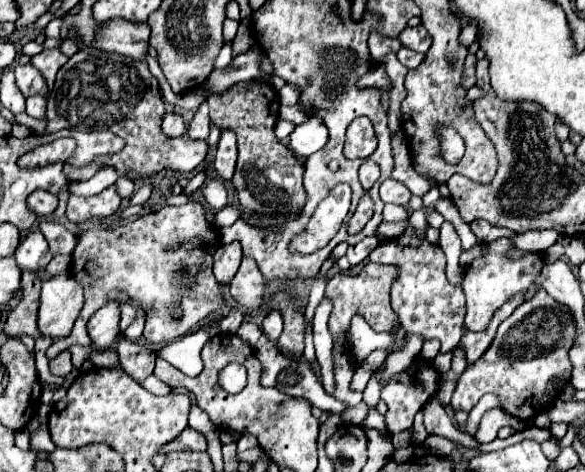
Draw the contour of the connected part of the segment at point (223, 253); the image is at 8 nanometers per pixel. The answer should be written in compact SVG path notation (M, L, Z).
M231 243L219 247L213 255L213 275L219 285L229 285L241 263L241 245Z

